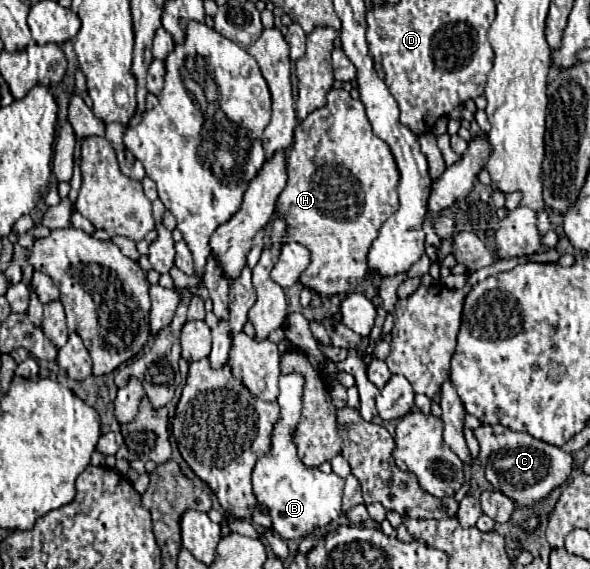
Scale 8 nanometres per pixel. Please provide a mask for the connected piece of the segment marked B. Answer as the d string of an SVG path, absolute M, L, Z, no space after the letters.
M298 373L280 375L280 395L278 405L282 419L274 427L272 437L272 451L270 455L258 459L254 473L252 473L252 485L254 495L258 501L268 507L272 517L272 529L282 539L300 539L308 533L312 533L318 527L324 527L332 521L336 521L342 515L342 491L344 491L344 479L340 479L336 473L322 473L320 469L306 469L296 455L292 433L300 419L302 409L302 377Z

